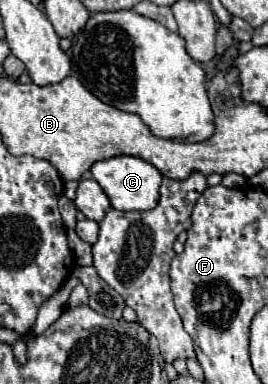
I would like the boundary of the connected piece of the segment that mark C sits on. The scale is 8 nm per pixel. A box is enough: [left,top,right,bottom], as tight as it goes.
[90,155,162,211]

